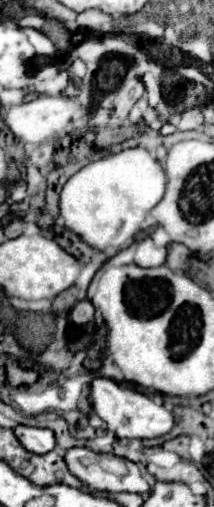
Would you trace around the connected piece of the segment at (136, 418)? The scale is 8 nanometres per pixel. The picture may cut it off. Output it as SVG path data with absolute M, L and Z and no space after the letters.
M96 377L90 385L92 385L94 409L108 423L108 429L116 433L116 437L150 439L150 437L164 435L174 427L174 415L164 405L158 405L156 401L152 401L148 395L144 395L132 387L124 387L122 383L116 383L112 379L104 379L104 377Z

